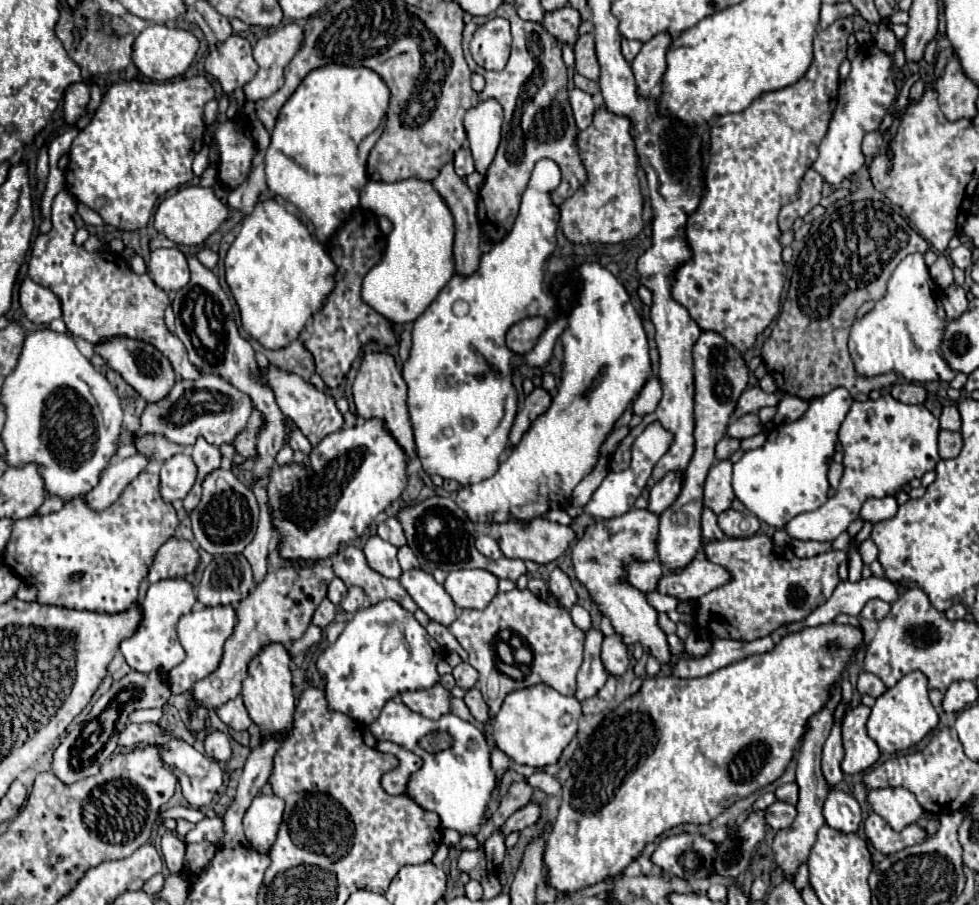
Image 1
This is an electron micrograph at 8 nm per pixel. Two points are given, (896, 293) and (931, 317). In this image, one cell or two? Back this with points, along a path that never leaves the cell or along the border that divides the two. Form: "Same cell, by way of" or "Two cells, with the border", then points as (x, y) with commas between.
Same cell, by way of (914, 301)

